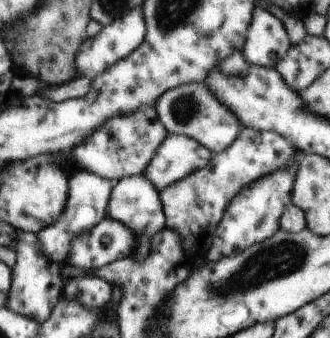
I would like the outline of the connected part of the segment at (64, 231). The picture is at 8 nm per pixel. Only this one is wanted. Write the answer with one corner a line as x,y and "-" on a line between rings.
75,170
69,175
68,202
64,212
59,216
59,220
53,225
45,227
36,233
37,242
40,244
39,250
54,263
66,262
72,242
86,230
97,226
107,216
108,204
112,196
114,182
103,178
101,175
90,173
89,171

